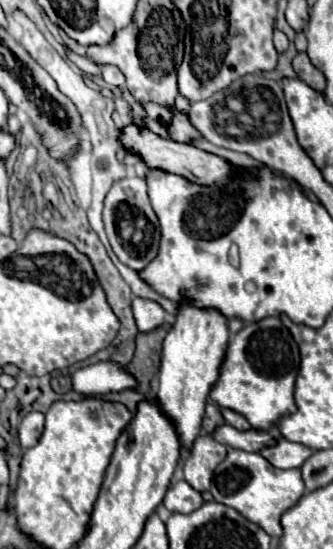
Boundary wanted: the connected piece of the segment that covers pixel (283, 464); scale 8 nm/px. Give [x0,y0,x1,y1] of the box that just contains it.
[260,436,312,470]

